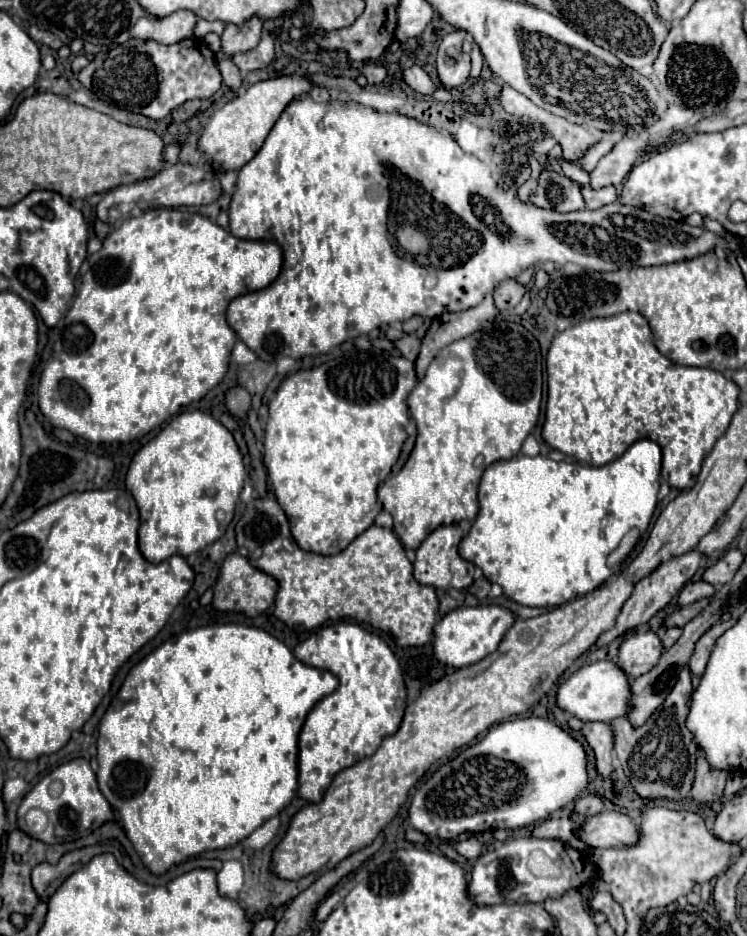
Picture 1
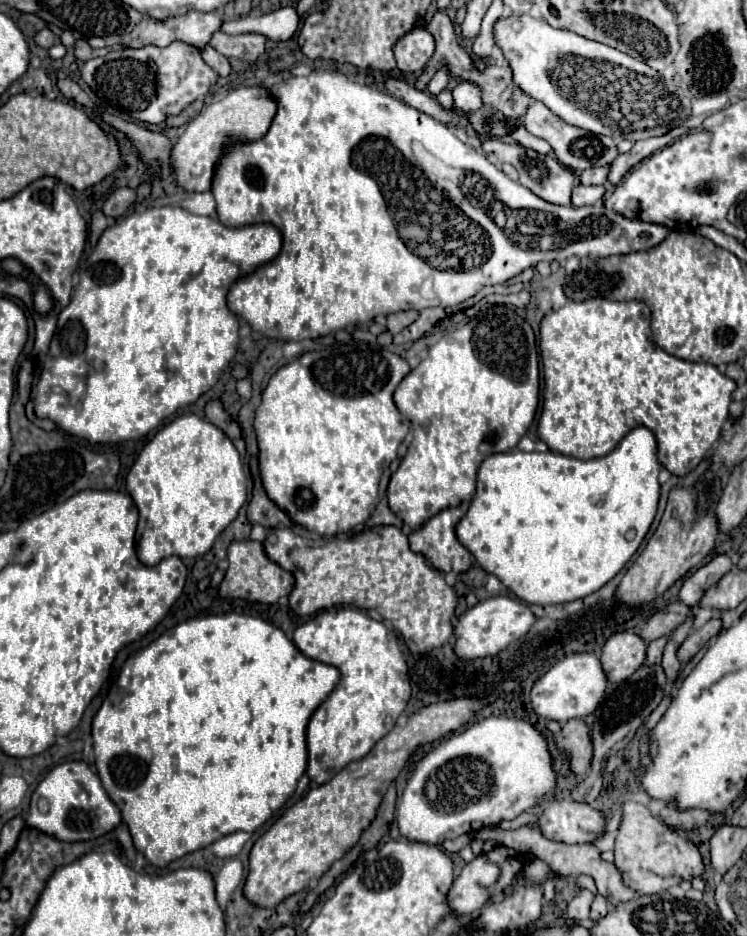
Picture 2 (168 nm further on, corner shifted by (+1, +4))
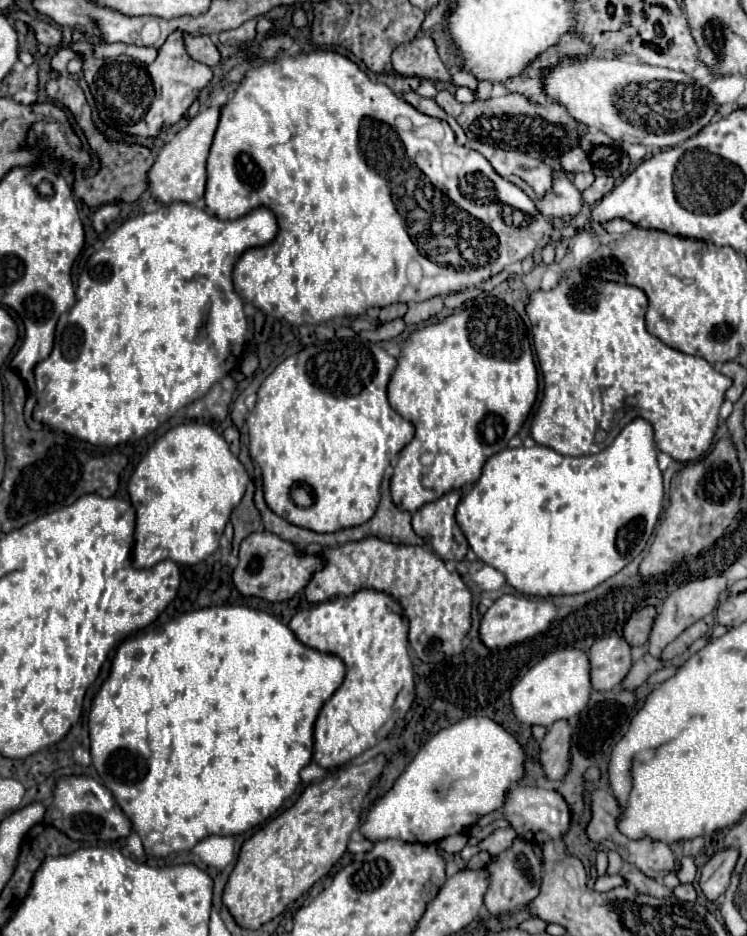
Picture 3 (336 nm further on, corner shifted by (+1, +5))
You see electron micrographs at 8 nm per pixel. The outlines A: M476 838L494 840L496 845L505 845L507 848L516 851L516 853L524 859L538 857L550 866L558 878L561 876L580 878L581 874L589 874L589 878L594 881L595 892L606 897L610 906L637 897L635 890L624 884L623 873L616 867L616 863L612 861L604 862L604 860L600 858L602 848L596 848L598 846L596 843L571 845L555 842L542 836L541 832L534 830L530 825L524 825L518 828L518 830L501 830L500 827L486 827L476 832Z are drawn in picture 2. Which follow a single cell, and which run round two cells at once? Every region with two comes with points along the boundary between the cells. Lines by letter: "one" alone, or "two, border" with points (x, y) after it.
A: one

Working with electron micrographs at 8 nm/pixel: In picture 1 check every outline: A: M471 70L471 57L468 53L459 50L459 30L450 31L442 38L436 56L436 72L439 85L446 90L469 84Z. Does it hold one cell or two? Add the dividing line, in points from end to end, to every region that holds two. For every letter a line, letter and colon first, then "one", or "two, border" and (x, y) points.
A: one

